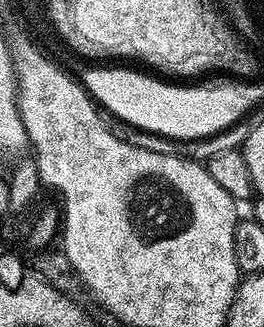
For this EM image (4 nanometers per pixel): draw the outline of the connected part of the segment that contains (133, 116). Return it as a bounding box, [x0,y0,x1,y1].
[79,67,247,140]

